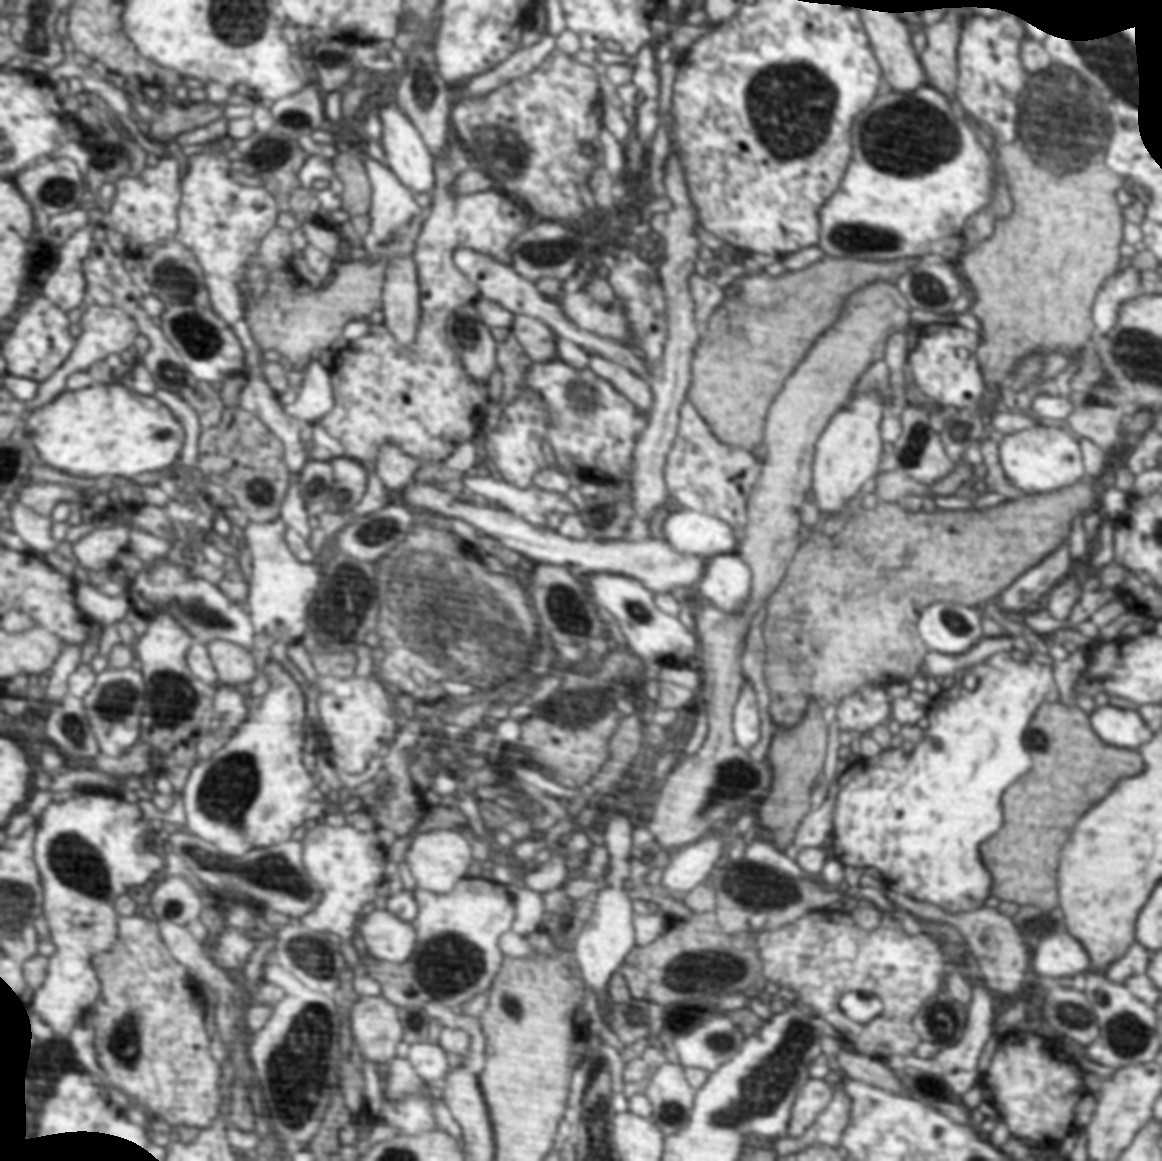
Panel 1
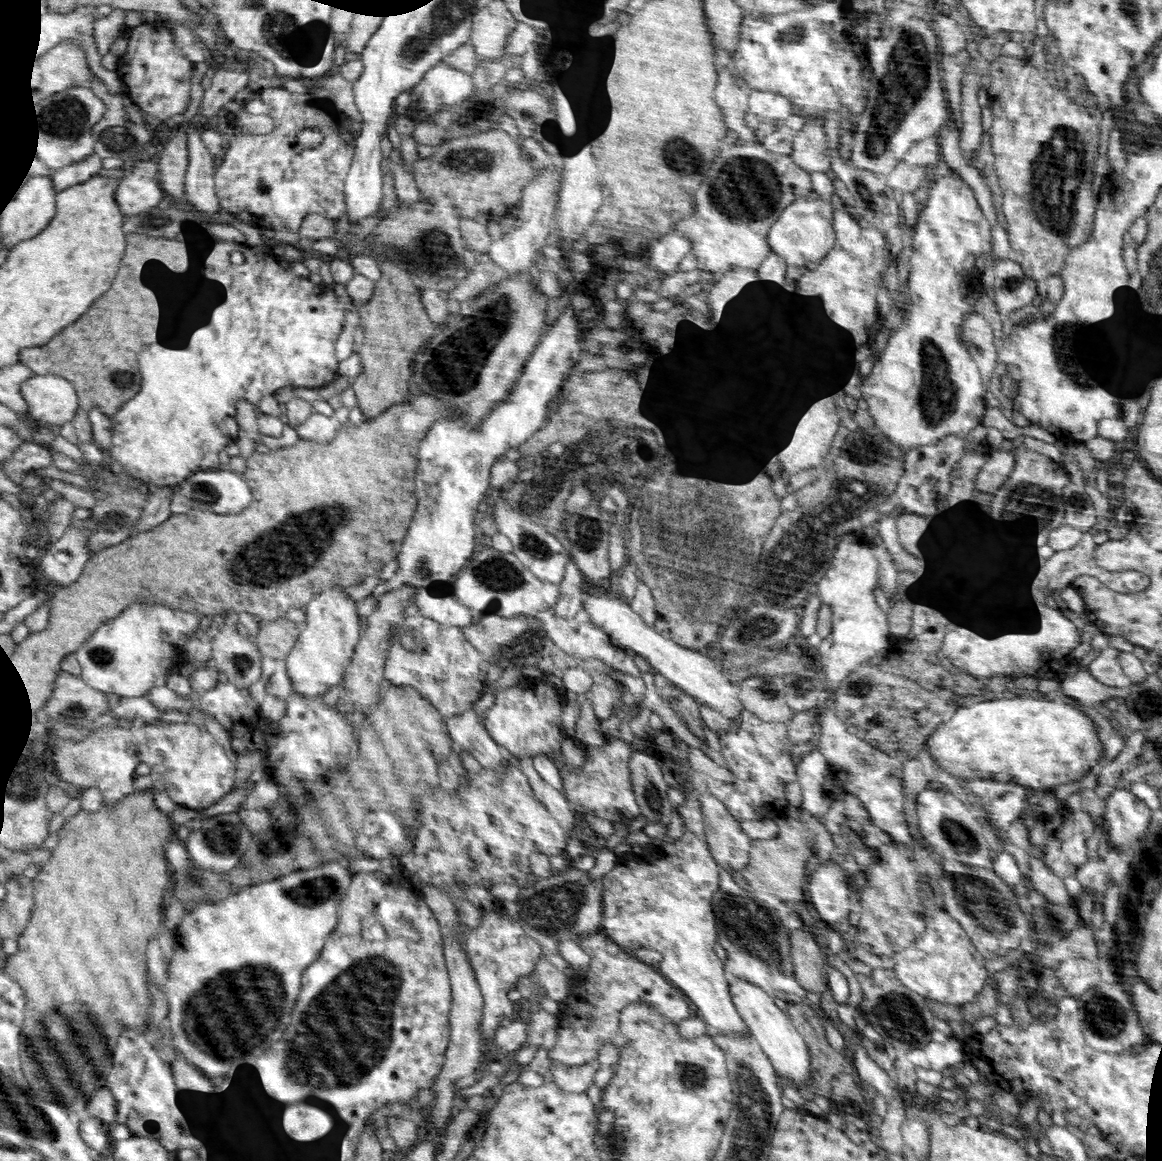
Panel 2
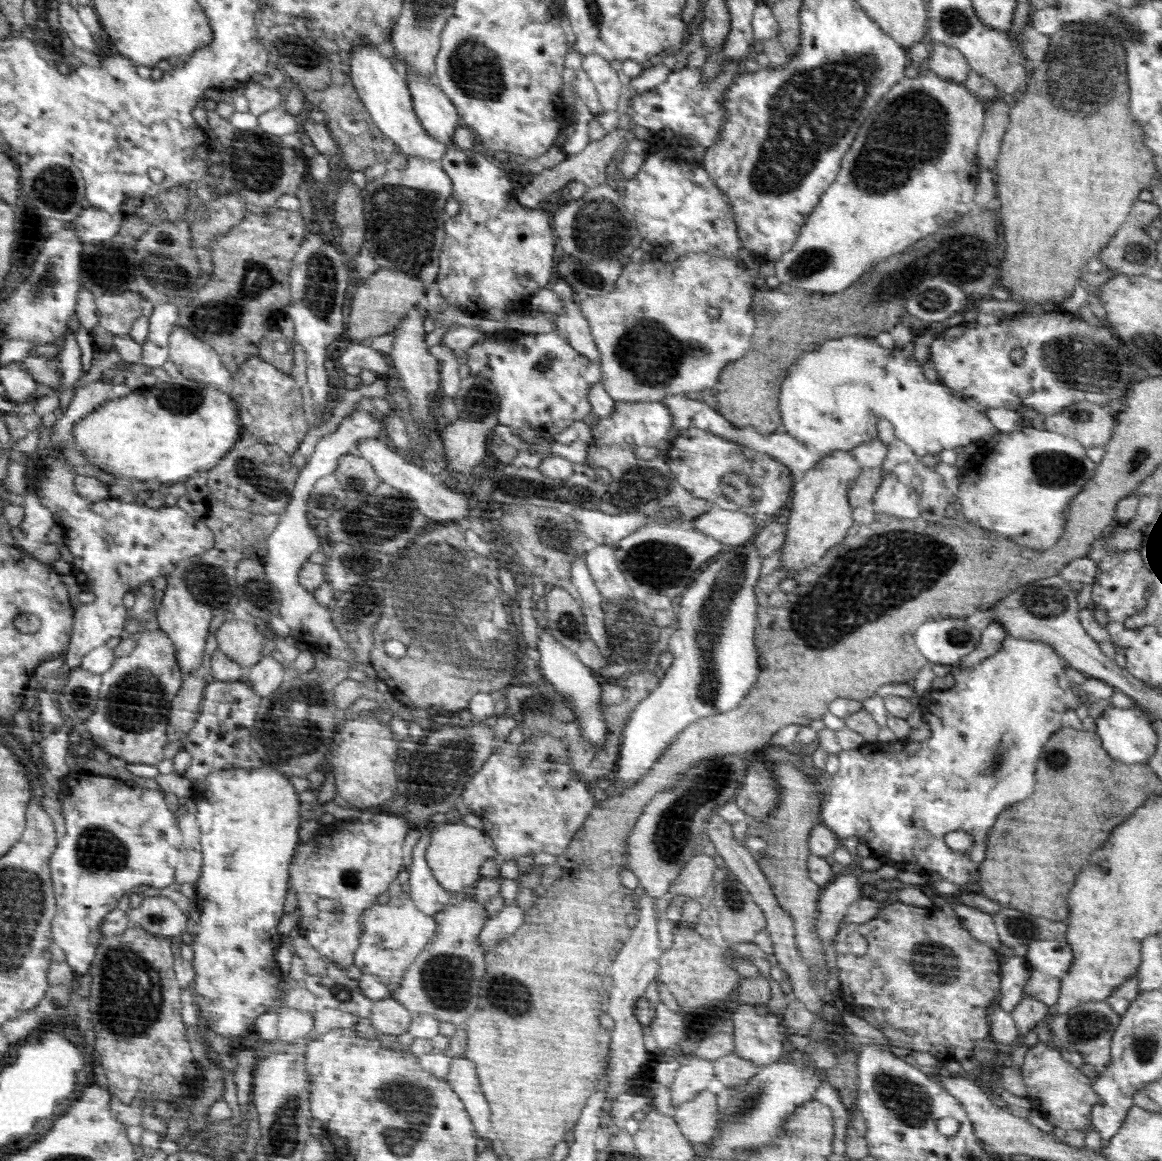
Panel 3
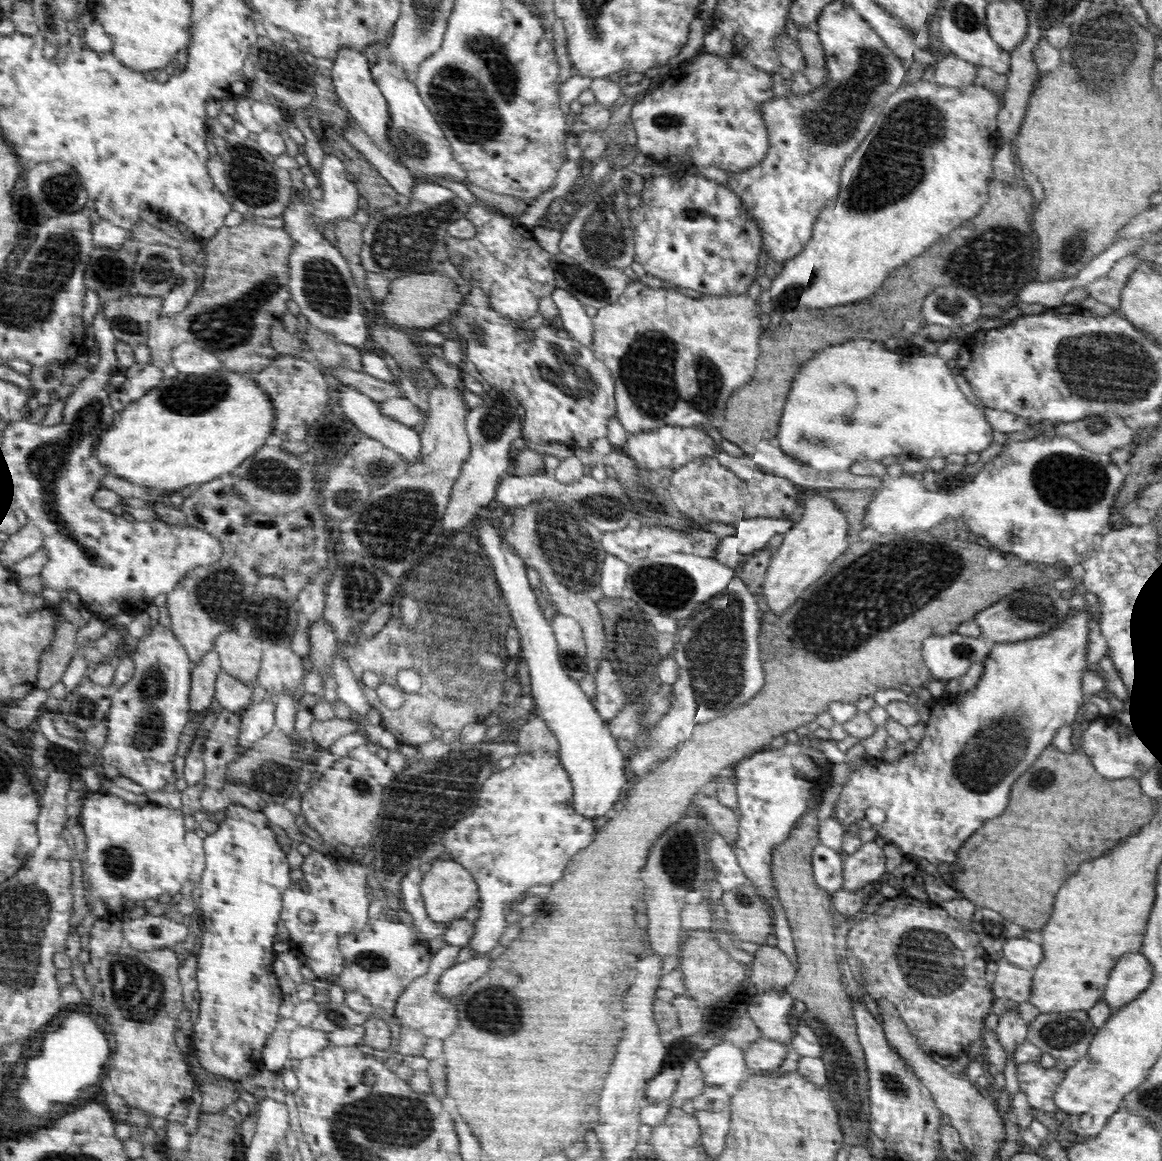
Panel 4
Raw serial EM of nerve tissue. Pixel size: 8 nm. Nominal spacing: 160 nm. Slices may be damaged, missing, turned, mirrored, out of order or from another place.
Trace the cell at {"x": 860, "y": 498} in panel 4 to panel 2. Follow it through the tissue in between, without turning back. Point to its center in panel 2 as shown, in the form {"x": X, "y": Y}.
{"x": 274, "y": 639}

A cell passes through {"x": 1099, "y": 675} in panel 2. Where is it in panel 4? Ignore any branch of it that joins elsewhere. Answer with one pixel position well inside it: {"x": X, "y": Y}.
{"x": 30, "y": 541}

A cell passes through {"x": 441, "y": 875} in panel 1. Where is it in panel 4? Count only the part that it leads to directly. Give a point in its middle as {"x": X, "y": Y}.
{"x": 449, "y": 891}

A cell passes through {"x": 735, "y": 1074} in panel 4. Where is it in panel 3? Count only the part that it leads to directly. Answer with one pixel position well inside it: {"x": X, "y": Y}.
{"x": 693, "y": 1079}

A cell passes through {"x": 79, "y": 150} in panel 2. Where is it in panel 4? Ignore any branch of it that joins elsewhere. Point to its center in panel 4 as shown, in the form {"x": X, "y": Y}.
{"x": 1124, "y": 1049}

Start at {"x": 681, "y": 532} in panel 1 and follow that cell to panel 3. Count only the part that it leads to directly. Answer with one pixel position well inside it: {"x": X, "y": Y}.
{"x": 732, "y": 528}

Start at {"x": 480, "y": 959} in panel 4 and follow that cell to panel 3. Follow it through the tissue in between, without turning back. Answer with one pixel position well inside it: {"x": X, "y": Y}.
{"x": 501, "y": 926}

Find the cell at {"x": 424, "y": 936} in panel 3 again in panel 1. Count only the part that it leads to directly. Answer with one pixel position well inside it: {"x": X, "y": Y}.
{"x": 387, "y": 936}

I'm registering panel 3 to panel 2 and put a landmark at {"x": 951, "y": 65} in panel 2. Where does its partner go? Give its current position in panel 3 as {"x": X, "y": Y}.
{"x": 244, "y": 1110}

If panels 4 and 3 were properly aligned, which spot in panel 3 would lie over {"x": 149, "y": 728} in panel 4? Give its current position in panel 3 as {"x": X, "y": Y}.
{"x": 142, "y": 705}

